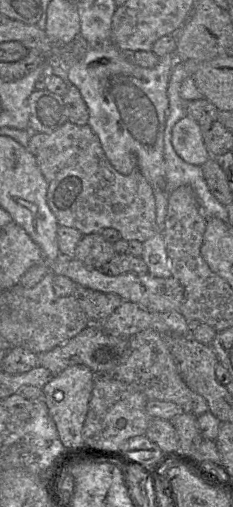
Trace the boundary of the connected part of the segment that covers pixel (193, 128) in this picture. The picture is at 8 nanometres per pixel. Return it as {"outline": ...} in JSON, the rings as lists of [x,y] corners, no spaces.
{"outline":[[[188,116],[173,126],[172,145],[176,153],[192,165],[201,166],[212,157],[204,145],[201,125]]]}

